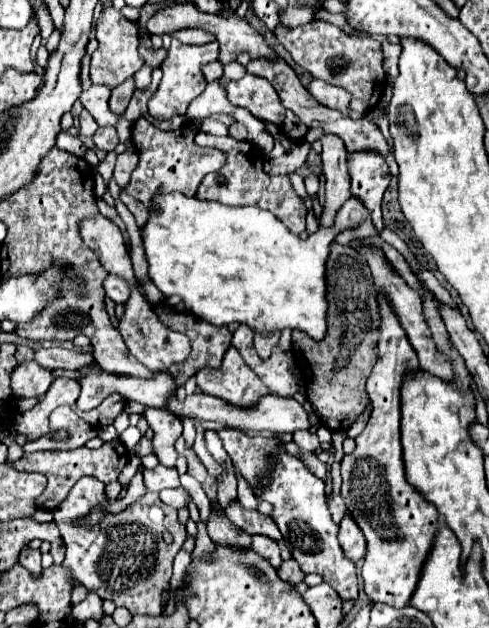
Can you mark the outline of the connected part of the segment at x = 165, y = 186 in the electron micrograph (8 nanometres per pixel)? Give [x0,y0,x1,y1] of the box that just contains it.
[125,119,225,209]

